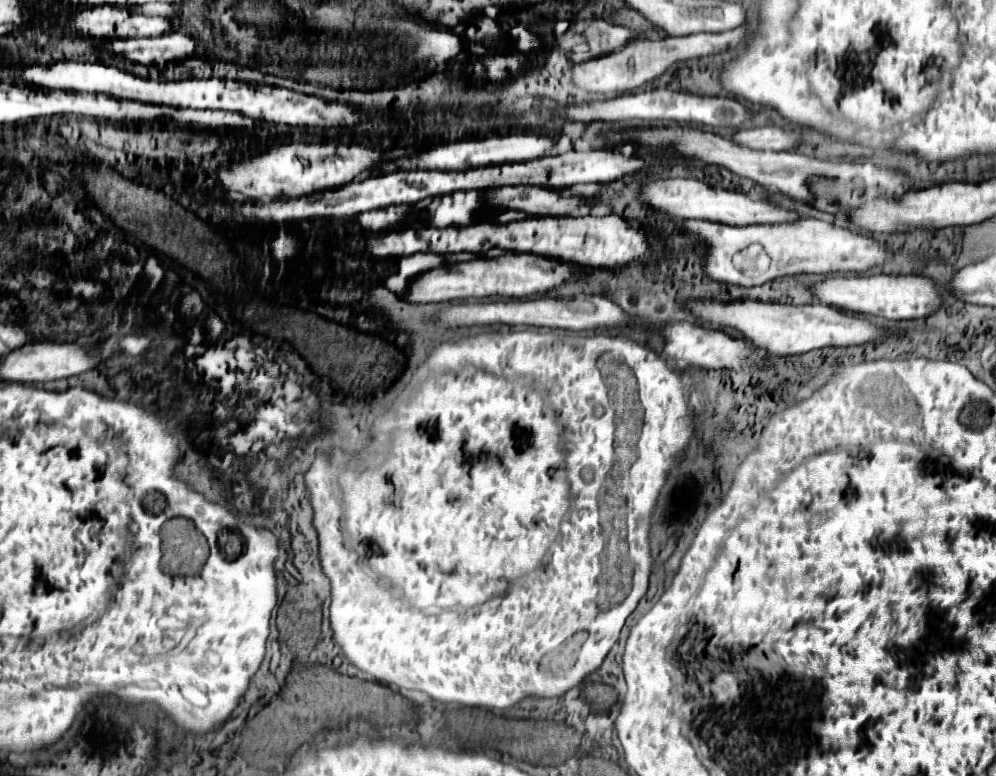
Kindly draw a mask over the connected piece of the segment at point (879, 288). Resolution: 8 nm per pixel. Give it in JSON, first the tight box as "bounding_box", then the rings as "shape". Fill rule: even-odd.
{"bounding_box":[810,275,942,321],"shape":[[[852,275],[852,277],[826,277],[824,281],[818,281],[810,287],[816,303],[824,303],[828,307],[836,307],[848,313],[858,315],[872,315],[882,317],[888,321],[898,319],[914,319],[914,317],[926,317],[934,313],[940,307],[942,291],[938,291],[930,279],[906,275]]]}

